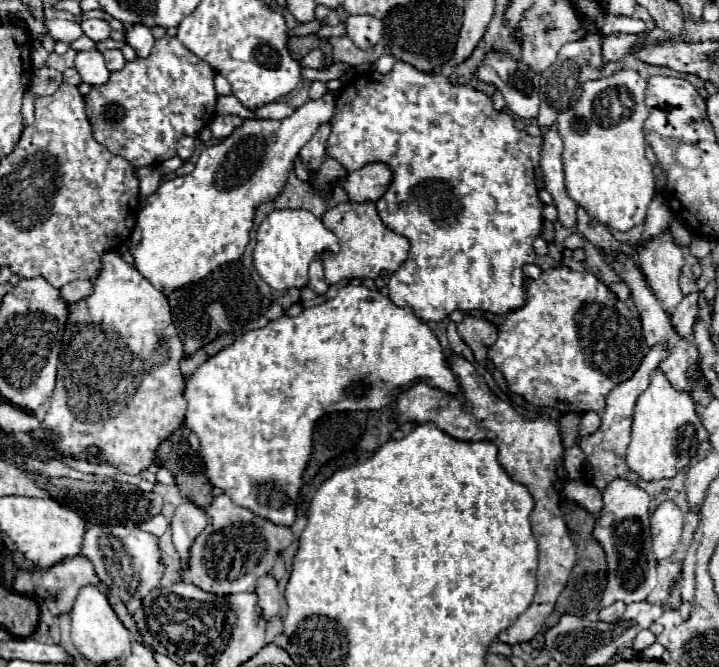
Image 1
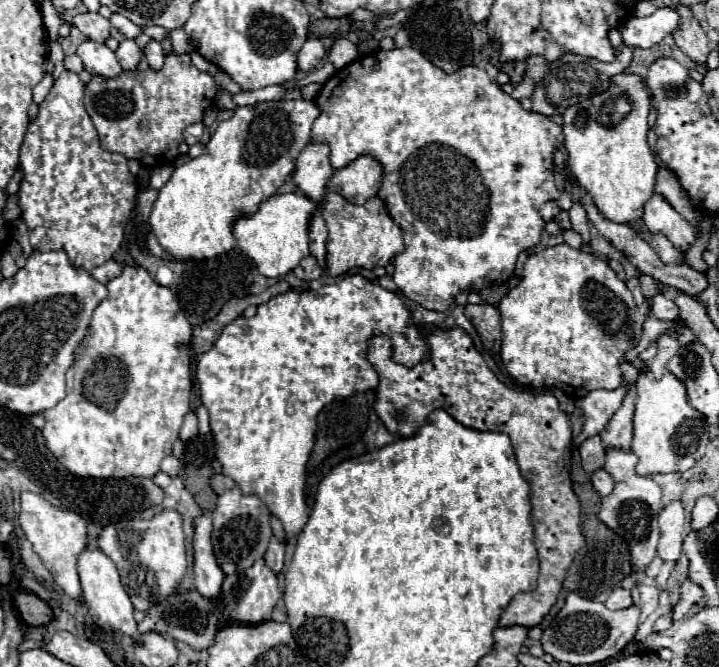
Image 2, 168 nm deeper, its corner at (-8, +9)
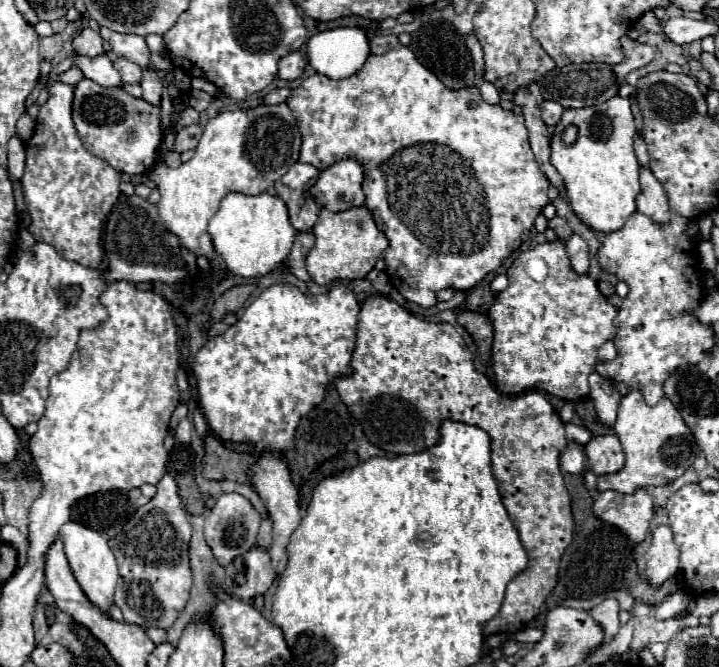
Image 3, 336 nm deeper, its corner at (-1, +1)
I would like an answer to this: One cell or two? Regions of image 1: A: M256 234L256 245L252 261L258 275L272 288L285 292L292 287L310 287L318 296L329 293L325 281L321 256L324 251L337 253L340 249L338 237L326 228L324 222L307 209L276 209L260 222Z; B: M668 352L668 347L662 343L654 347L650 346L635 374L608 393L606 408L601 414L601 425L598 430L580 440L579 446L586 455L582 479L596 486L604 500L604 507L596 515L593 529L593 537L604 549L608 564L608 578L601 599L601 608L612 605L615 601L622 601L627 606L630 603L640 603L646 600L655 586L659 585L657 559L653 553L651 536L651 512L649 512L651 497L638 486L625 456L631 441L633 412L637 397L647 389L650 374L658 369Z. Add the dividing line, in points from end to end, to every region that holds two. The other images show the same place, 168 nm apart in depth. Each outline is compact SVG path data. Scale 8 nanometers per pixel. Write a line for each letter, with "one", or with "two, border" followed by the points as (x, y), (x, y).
A: two, border (320, 258), (315, 258), (308, 266), (307, 285)
B: two, border (634, 479), (614, 478), (603, 491)

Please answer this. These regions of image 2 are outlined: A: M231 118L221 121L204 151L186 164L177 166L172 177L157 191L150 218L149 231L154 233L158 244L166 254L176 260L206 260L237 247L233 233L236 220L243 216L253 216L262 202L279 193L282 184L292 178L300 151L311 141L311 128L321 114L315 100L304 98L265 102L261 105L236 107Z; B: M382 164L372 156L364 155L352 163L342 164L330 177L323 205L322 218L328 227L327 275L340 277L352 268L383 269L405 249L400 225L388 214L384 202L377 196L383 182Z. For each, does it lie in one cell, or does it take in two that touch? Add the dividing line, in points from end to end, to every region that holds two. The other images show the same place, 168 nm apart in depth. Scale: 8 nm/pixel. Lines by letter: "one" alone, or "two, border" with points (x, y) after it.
A: one
B: two, border (329, 187), (331, 186), (350, 202), (357, 204), (363, 204), (370, 197), (376, 196)

